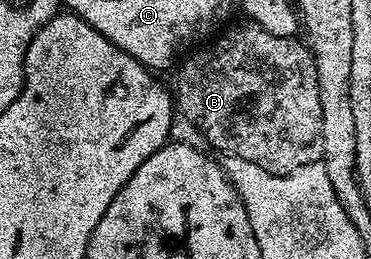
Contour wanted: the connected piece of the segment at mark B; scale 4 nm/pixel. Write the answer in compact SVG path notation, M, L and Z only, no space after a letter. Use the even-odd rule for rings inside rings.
M244 23L227 29L214 44L206 43L201 46L206 48L198 47L180 61L175 104L180 115L186 116L203 133L207 144L218 148L221 154L238 156L255 162L255 166L263 166L271 174L286 176L303 166L318 163L323 157L323 114L317 67L313 53L304 43L300 44L300 39L267 34L257 24Z

